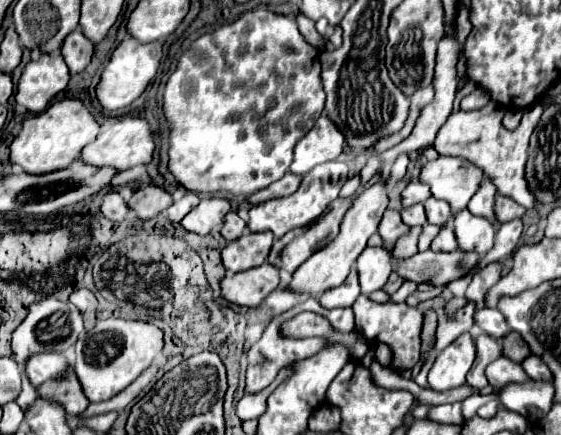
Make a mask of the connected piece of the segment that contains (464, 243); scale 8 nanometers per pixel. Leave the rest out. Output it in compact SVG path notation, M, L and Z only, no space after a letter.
M463 209L455 217L455 237L461 247L461 251L479 253L485 255L493 249L495 239L495 225L483 217L471 215L467 209Z

